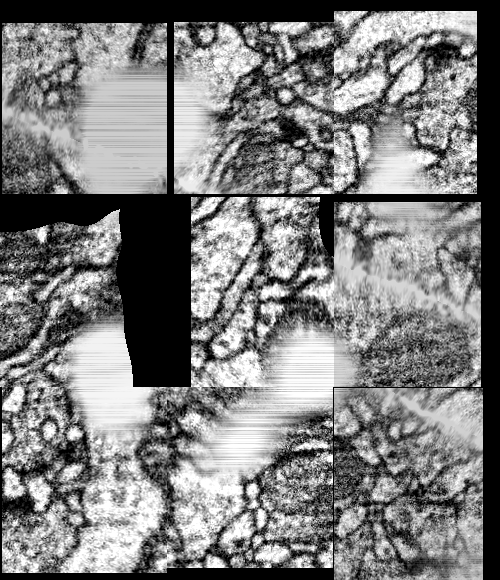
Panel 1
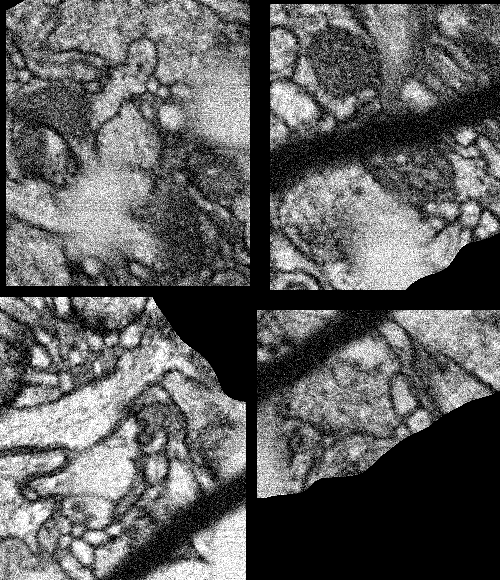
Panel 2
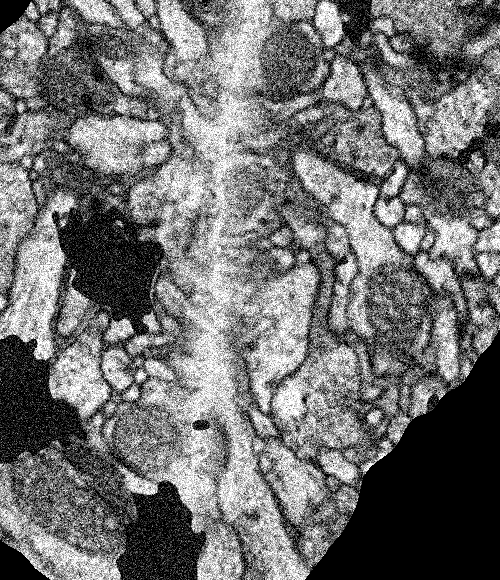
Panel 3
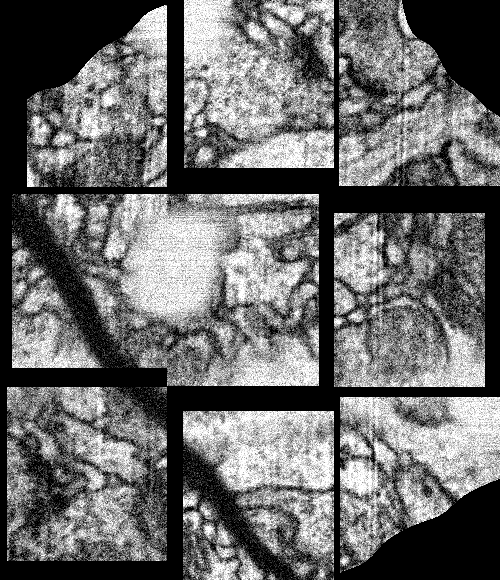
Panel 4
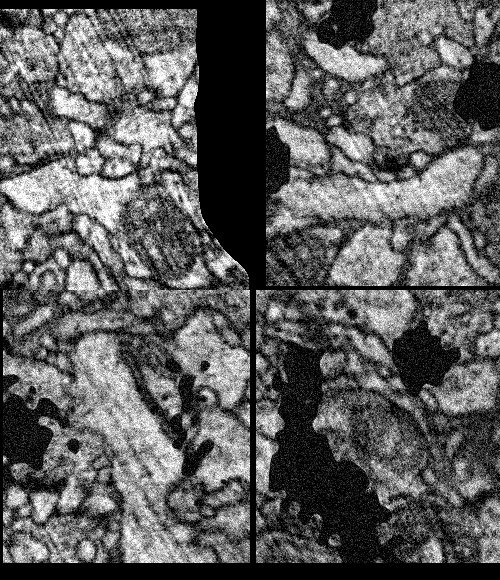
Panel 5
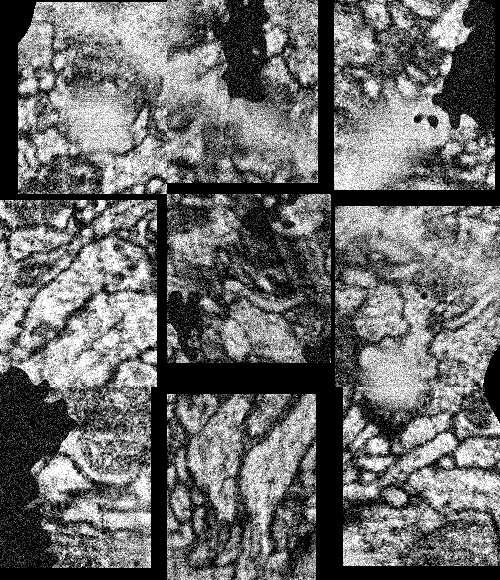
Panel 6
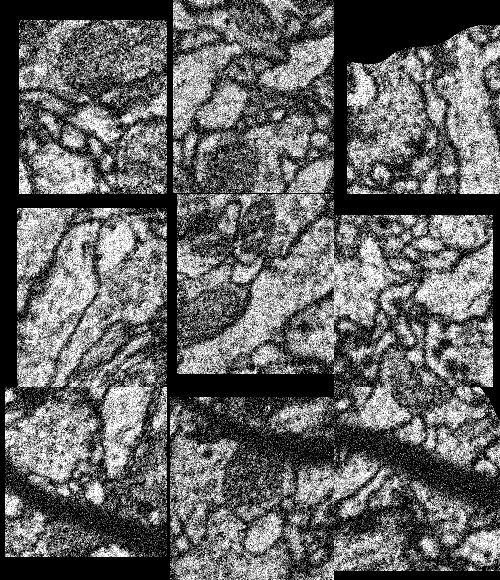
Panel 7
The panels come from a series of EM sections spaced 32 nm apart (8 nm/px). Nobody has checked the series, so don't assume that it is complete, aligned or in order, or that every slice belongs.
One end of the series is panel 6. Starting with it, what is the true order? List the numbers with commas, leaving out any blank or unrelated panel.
6, 2, 7, 4, 3, 1, 5

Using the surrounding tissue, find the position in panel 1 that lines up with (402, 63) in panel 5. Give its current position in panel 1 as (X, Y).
(458, 151)

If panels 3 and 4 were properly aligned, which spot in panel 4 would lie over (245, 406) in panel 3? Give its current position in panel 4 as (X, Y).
(371, 429)

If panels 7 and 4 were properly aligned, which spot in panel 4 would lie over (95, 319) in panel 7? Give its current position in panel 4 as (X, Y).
(300, 503)

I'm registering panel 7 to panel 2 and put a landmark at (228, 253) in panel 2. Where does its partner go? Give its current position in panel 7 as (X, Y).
(366, 353)

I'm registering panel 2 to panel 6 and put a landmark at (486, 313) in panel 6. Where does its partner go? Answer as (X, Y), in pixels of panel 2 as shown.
(68, 45)

